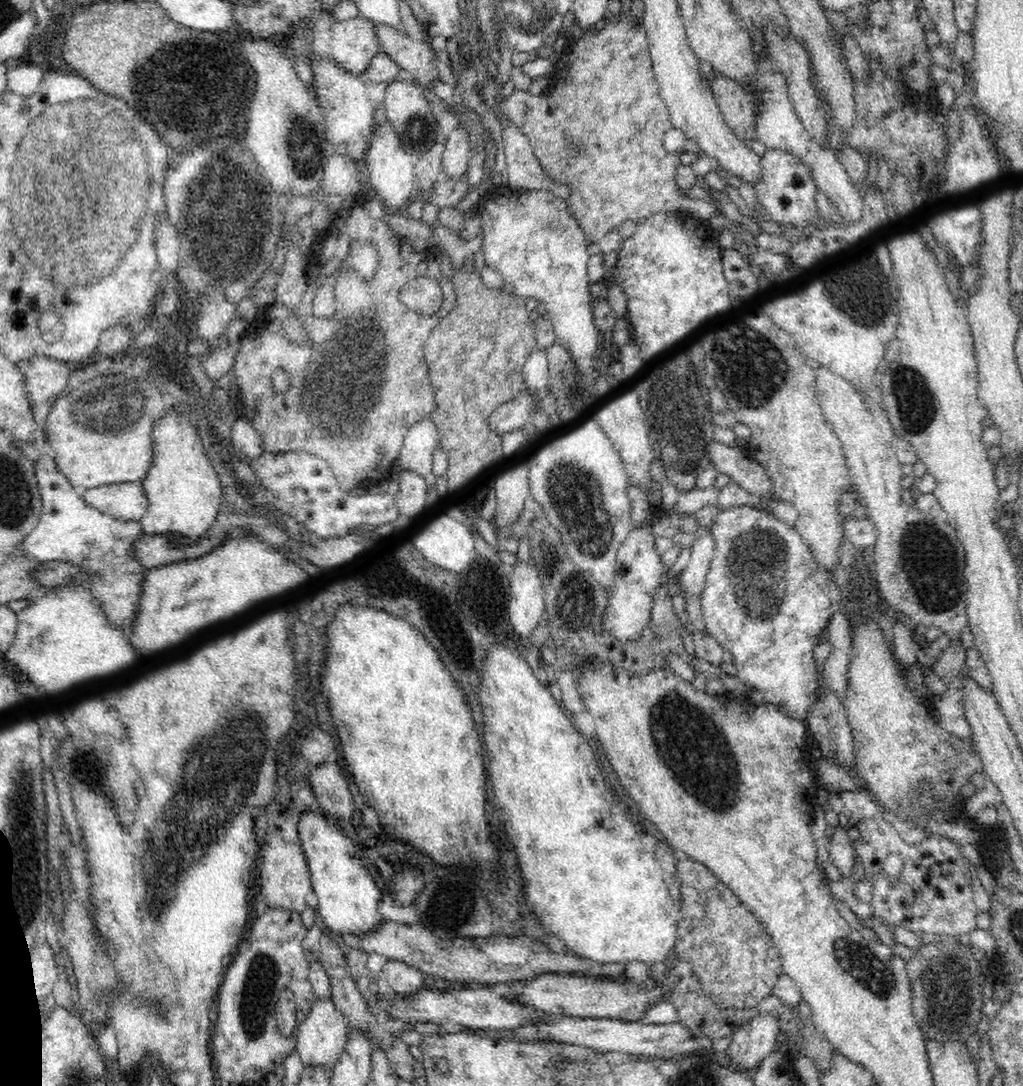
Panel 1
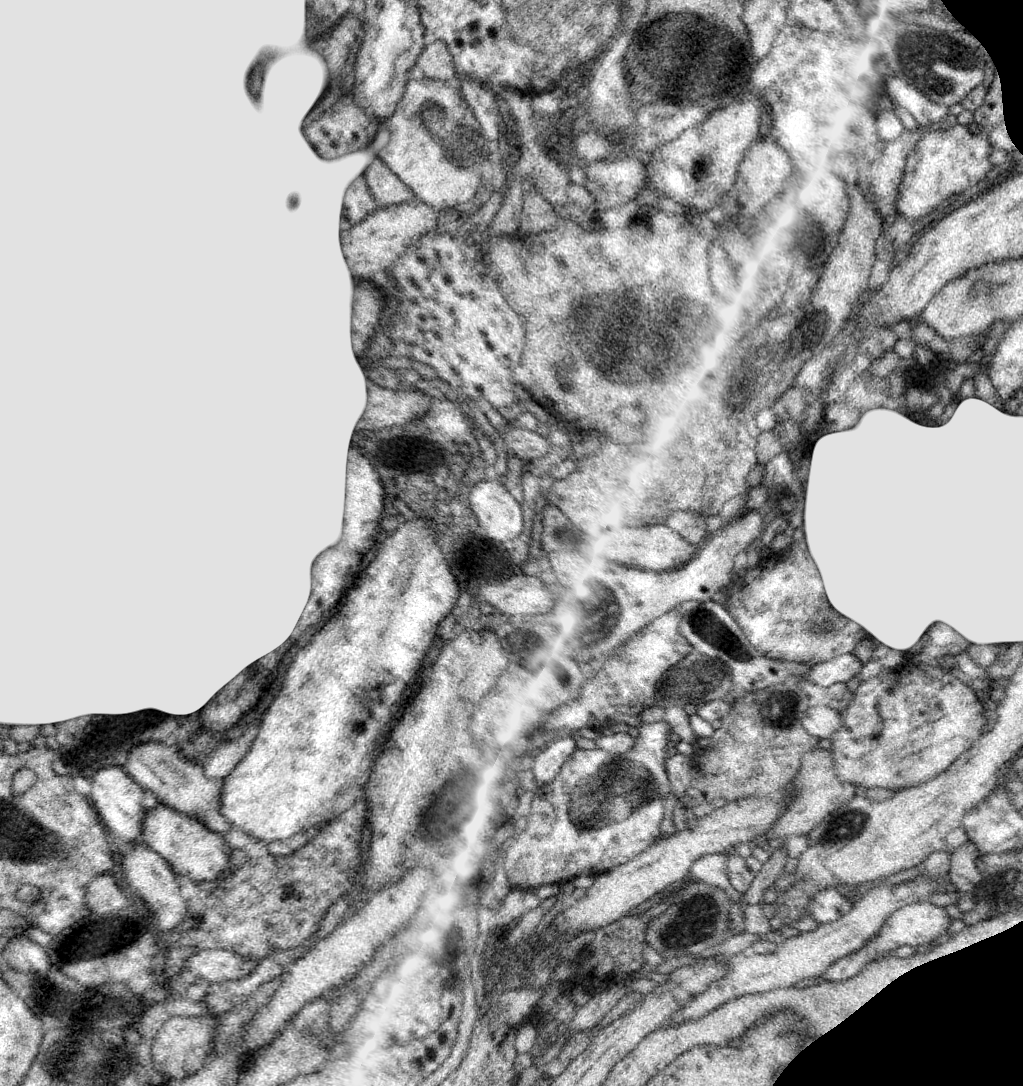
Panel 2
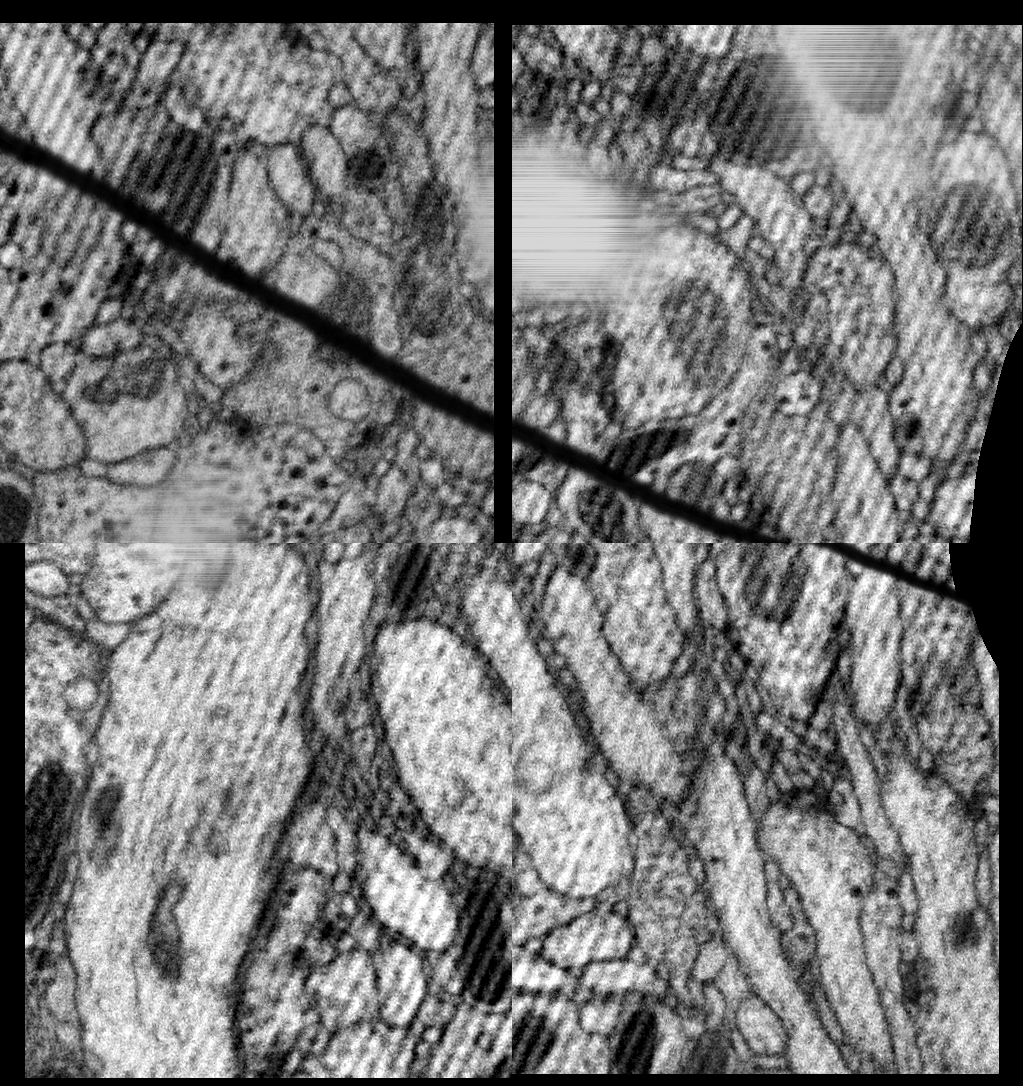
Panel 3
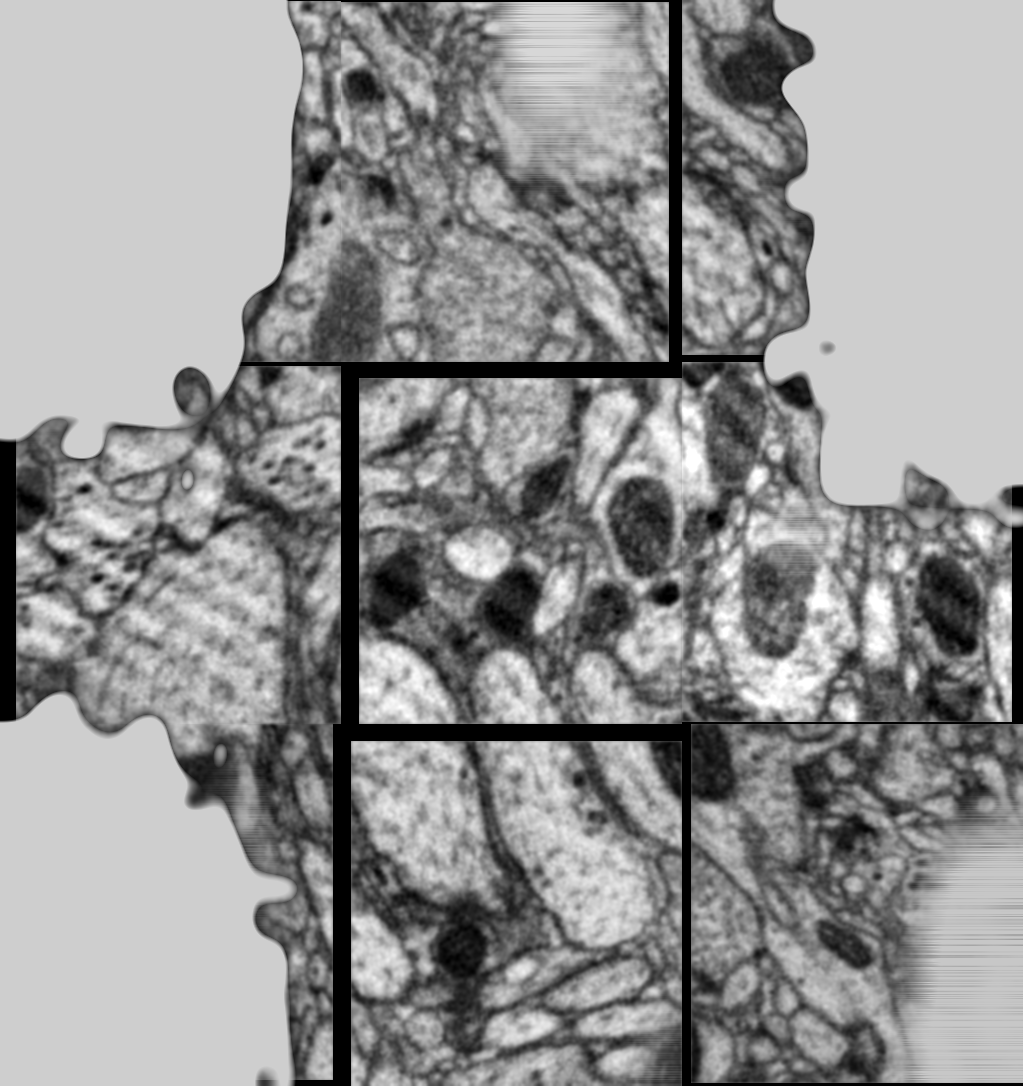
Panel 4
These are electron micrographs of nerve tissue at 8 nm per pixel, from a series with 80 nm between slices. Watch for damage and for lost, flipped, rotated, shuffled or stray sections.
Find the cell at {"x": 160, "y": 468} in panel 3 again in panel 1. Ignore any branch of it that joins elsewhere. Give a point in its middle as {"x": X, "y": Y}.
{"x": 127, "y": 501}

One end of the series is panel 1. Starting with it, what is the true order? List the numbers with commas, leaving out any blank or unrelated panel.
1, 4, 2, 3

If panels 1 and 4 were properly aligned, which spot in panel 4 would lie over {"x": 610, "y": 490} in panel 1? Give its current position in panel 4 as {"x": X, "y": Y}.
{"x": 681, "y": 515}

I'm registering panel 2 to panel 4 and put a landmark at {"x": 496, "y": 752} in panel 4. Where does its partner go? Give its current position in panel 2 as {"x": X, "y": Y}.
{"x": 365, "y": 608}

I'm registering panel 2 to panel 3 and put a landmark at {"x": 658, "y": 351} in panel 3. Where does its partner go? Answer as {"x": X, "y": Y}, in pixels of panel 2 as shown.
{"x": 790, "y": 597}

